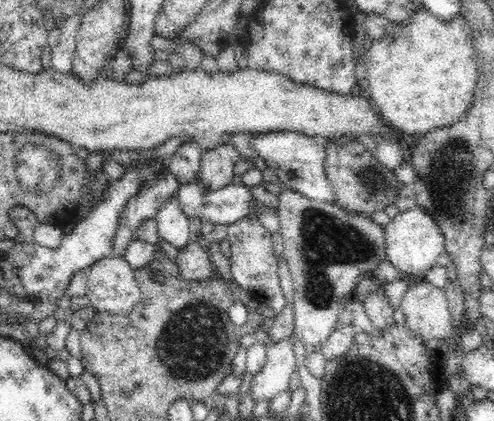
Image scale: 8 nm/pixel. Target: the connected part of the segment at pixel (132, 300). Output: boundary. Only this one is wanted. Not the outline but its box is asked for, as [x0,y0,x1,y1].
[84,255,141,315]

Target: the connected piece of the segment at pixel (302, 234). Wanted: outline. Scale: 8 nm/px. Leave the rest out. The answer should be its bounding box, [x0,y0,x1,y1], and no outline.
[277,187,387,354]

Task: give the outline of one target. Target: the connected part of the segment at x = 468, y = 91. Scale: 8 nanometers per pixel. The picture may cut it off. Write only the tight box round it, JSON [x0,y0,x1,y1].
[365,7,477,136]

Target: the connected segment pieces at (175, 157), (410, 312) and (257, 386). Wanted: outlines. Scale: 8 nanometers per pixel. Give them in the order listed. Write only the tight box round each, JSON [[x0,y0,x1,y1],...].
[[166,141,203,185],[400,280,453,341],[248,338,296,403]]

